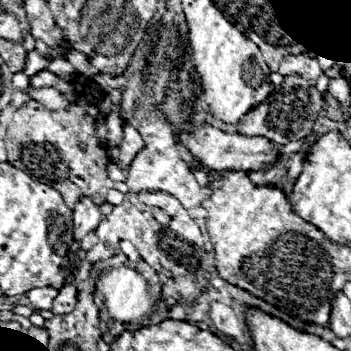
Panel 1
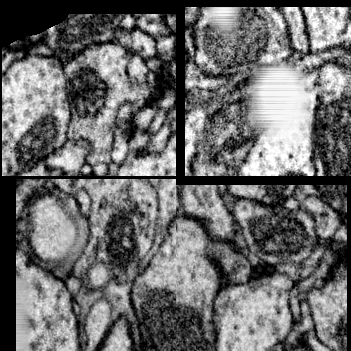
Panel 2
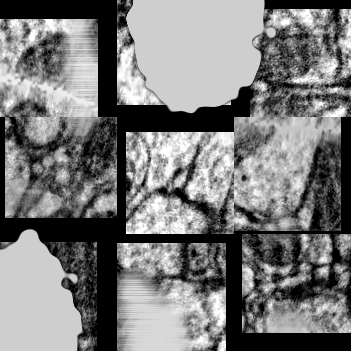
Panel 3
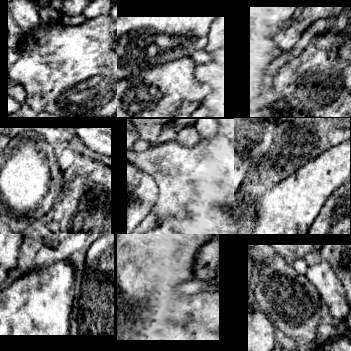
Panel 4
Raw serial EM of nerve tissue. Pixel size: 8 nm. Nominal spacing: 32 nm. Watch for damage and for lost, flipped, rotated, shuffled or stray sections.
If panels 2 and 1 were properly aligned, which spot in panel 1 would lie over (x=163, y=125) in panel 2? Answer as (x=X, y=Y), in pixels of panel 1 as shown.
(x=120, y=125)

